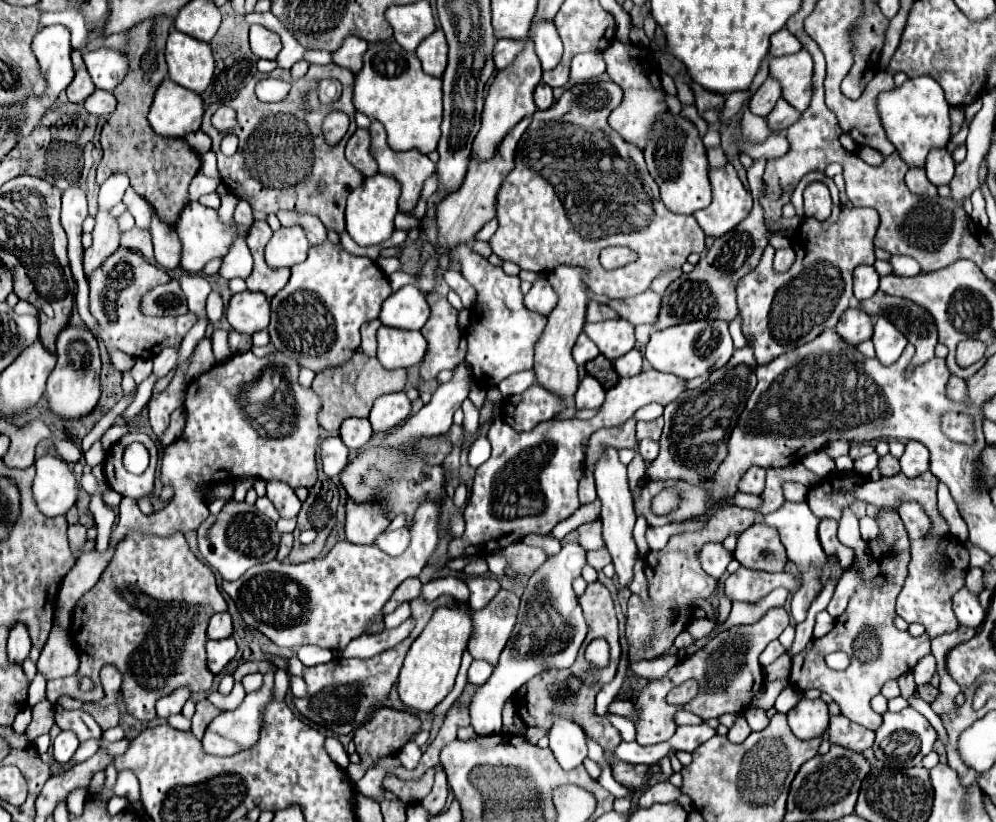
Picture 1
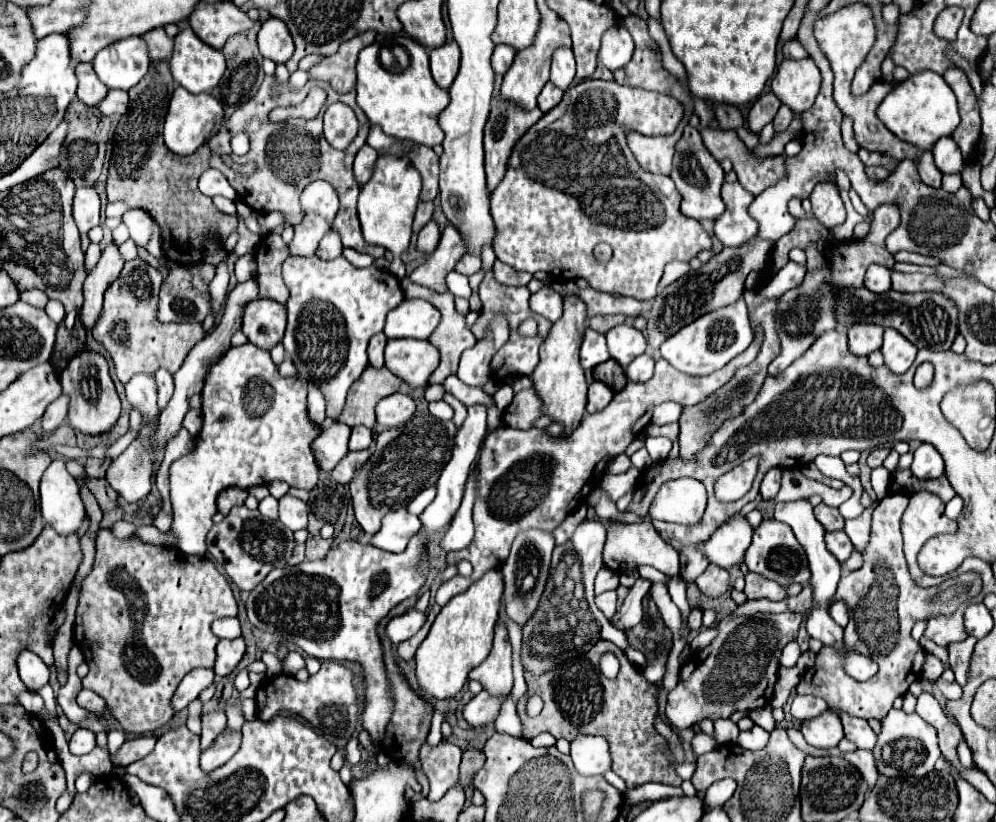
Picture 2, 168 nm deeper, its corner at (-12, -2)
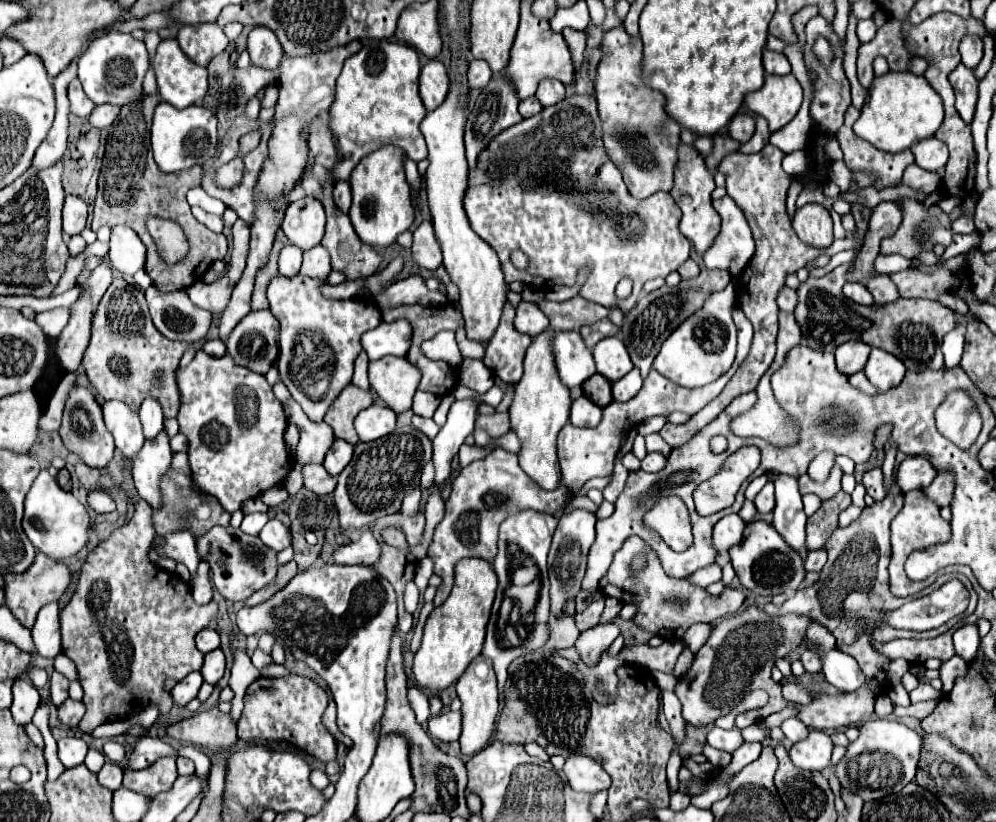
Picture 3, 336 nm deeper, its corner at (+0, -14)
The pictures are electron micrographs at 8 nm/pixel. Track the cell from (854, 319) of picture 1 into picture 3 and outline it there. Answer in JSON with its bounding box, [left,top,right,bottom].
[835,341,871,375]

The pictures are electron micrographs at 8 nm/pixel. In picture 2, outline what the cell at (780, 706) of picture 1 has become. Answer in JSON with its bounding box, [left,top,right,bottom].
[791,695,827,721]

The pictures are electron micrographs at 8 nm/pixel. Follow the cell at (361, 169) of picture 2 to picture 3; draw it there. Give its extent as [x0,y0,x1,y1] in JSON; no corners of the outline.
[333,181,351,213]

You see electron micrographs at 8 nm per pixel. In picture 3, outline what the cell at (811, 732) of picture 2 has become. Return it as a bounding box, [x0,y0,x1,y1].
[789,731,833,771]

